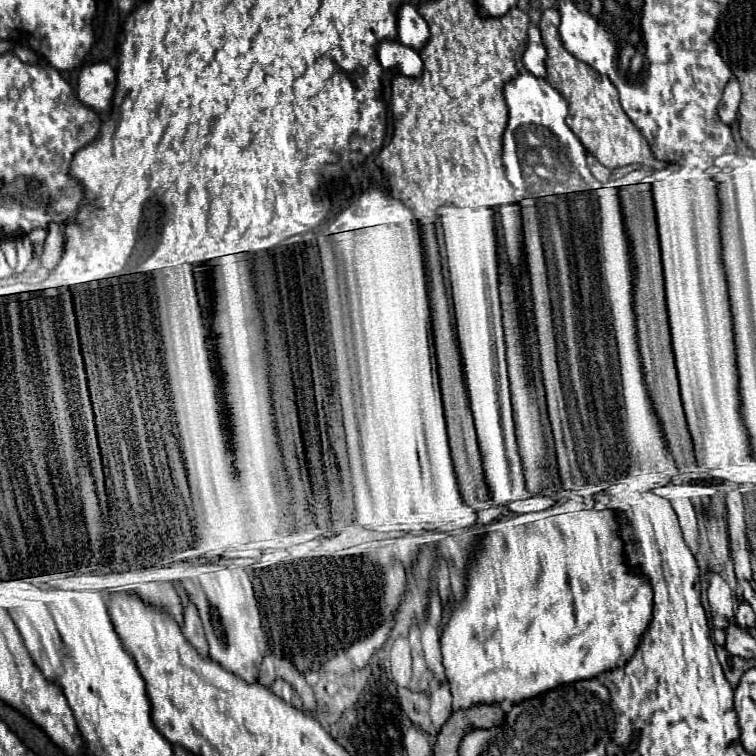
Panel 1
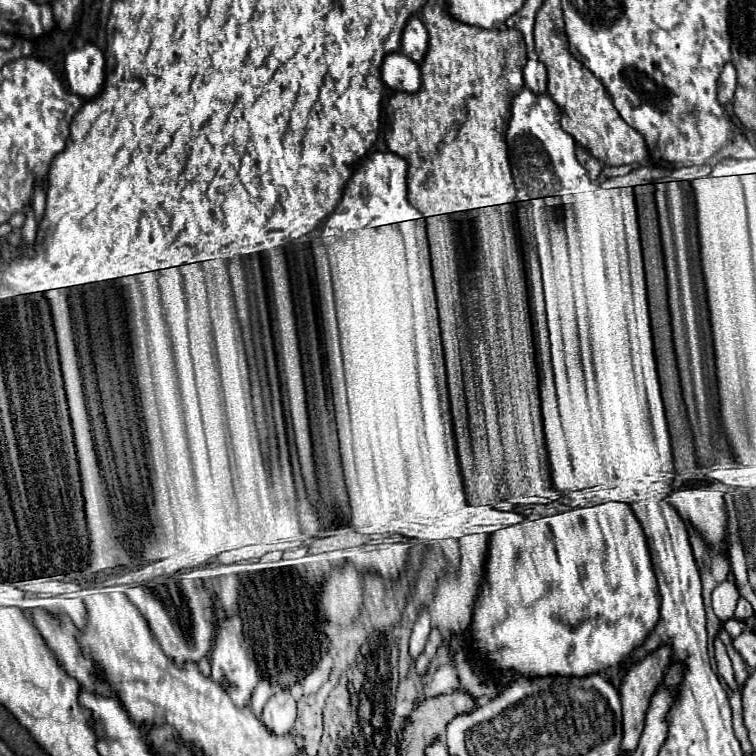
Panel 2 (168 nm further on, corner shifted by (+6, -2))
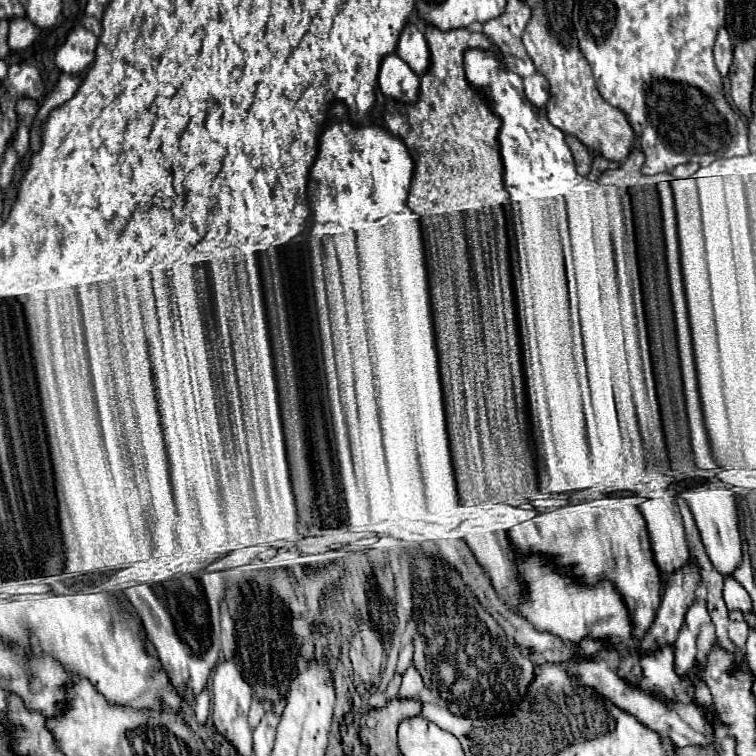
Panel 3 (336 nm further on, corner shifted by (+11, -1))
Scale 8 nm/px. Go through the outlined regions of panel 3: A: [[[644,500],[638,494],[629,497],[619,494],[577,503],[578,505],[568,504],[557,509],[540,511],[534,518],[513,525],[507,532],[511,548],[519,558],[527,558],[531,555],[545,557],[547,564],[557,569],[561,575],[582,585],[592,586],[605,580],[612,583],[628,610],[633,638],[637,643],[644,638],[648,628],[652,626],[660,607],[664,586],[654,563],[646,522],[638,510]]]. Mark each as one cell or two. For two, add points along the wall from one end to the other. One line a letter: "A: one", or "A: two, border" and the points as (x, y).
A: one

